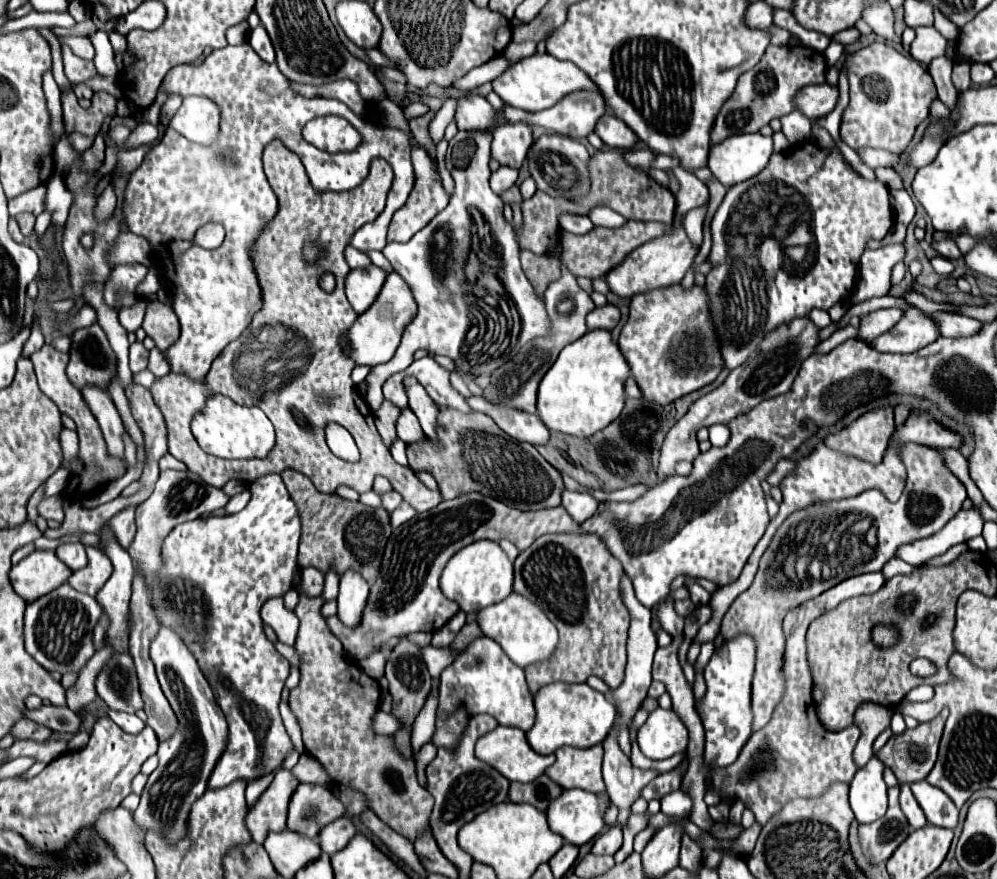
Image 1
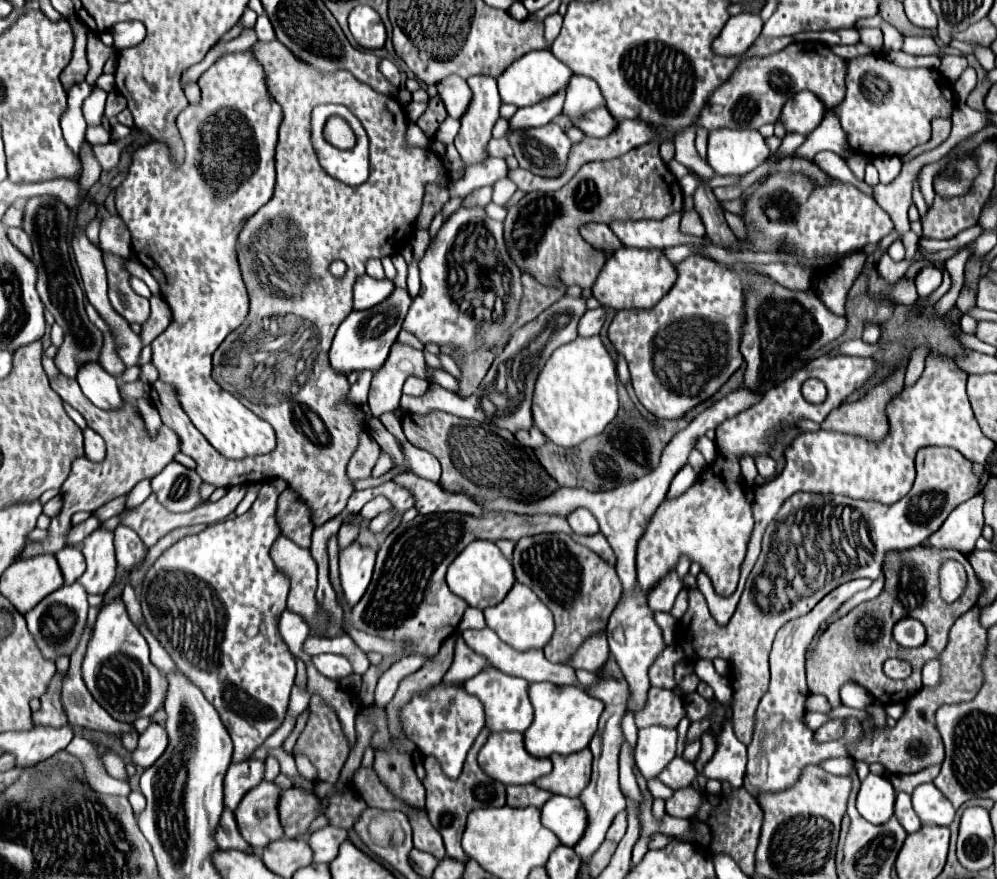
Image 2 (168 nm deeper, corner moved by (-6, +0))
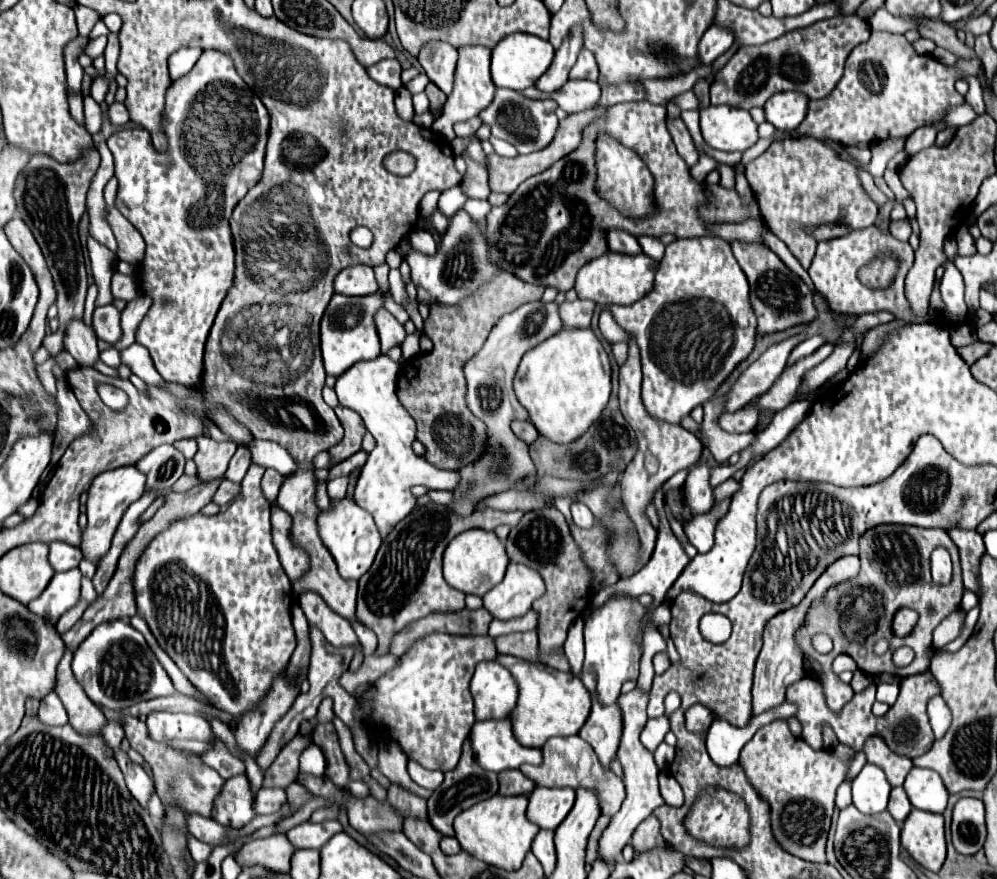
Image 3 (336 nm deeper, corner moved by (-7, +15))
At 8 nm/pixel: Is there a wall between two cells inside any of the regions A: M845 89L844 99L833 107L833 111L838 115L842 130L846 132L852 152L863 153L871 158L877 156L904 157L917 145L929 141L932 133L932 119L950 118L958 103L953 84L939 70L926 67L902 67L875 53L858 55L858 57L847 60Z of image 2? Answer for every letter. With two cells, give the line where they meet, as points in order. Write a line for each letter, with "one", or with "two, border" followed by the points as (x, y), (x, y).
A: one

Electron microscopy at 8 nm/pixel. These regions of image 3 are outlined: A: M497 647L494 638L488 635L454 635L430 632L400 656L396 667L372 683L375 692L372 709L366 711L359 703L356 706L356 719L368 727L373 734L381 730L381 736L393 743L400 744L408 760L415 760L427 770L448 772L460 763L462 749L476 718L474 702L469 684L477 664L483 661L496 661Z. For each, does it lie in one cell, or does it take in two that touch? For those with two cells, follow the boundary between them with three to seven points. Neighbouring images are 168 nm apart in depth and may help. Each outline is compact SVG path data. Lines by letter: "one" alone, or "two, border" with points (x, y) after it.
A: one

